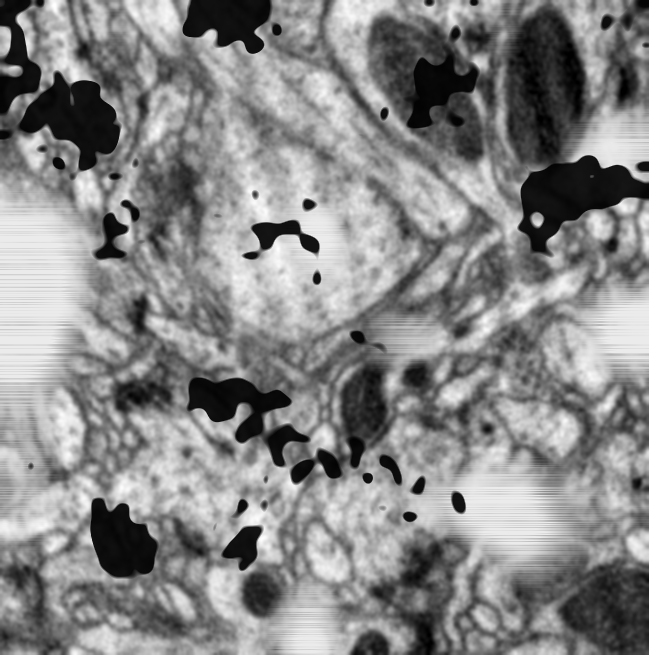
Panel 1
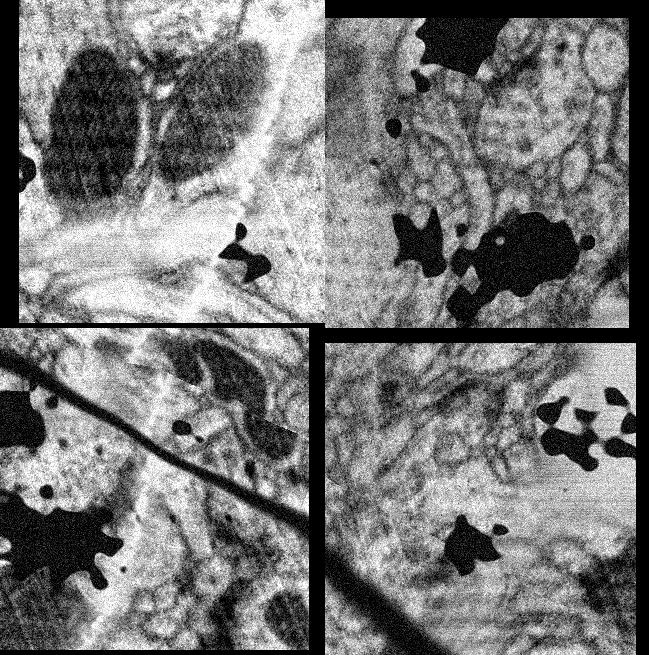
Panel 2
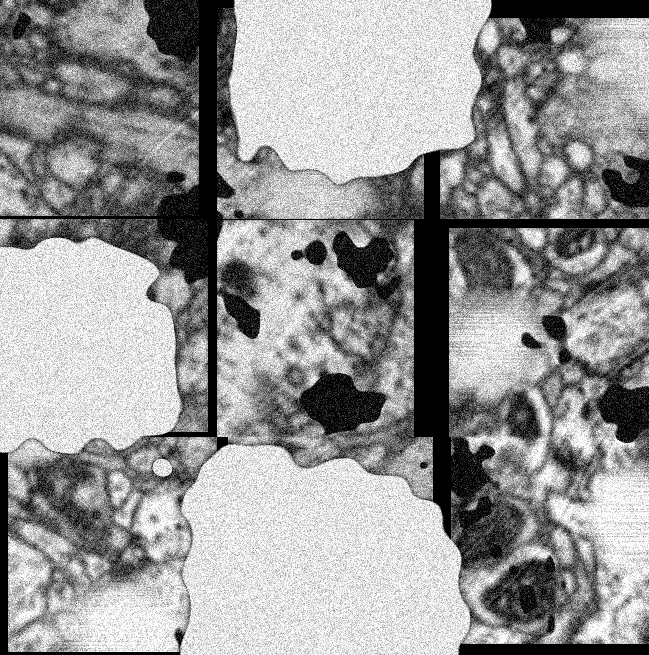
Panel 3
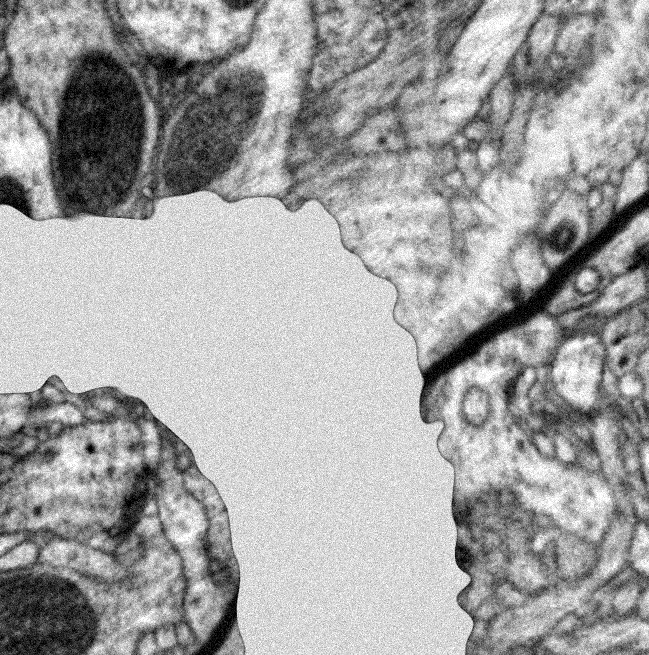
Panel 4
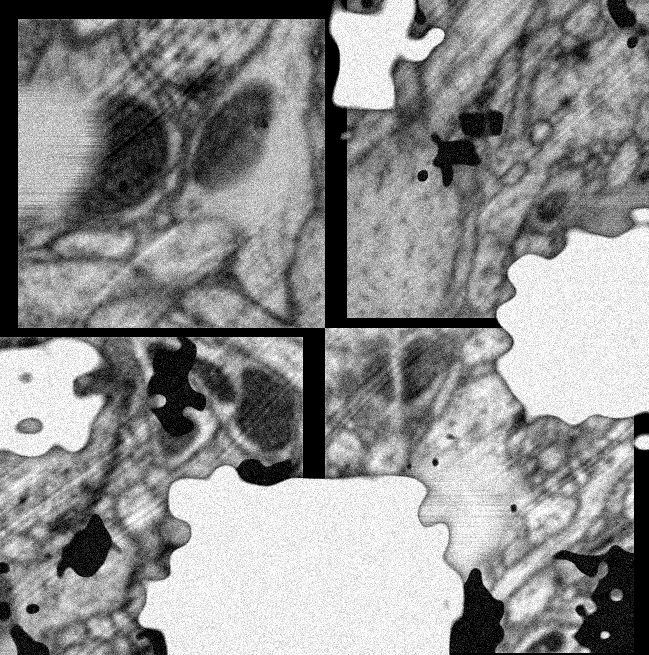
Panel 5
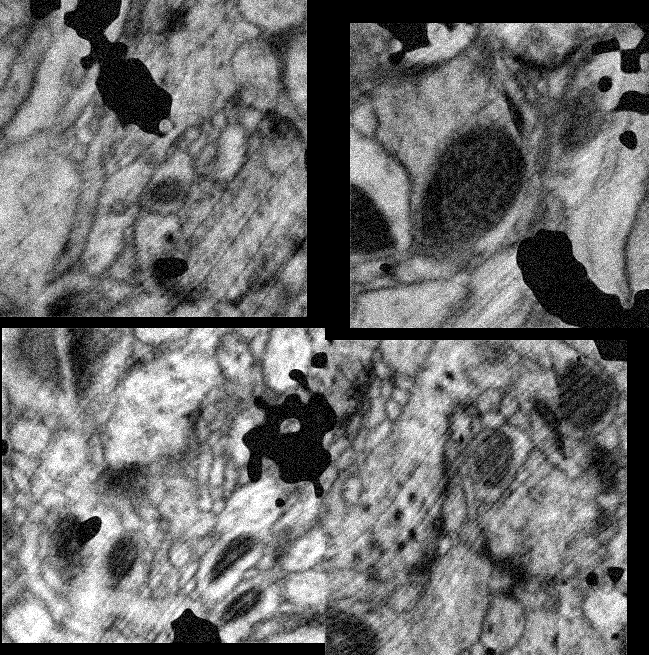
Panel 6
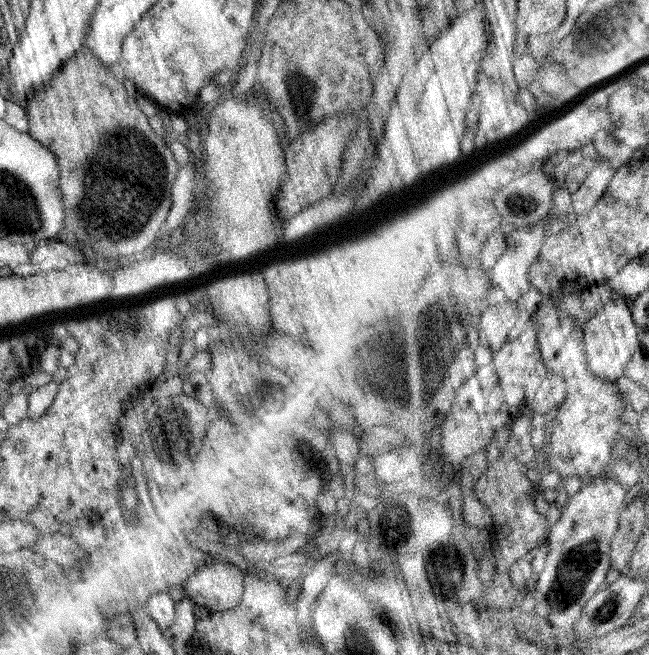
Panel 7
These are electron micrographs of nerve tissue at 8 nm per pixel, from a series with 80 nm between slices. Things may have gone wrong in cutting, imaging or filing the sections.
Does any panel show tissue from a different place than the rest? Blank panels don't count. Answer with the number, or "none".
3

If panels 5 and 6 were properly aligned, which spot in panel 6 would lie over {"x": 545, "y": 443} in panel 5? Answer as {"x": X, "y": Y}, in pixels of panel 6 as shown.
{"x": 238, "y": 421}

